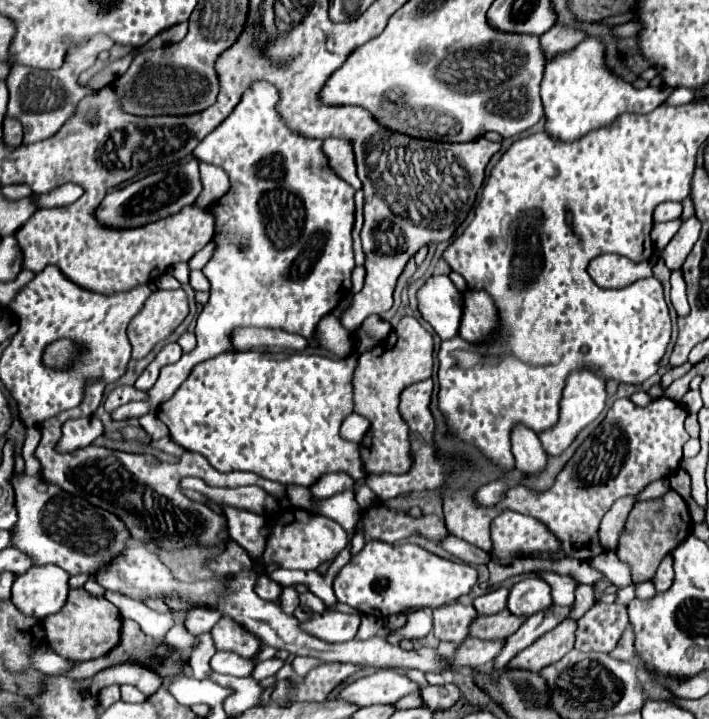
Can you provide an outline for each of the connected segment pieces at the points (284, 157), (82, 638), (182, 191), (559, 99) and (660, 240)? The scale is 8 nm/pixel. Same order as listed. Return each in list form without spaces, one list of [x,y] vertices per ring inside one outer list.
[[[258,82],[254,88],[244,92],[238,108],[200,144],[194,148],[194,156],[200,162],[208,162],[226,170],[230,178],[230,190],[210,206],[214,214],[214,238],[216,244],[210,262],[202,268],[210,282],[210,300],[204,304],[198,322],[196,338],[198,344],[192,352],[186,352],[178,362],[162,368],[156,384],[146,392],[146,400],[130,402],[112,412],[114,420],[140,418],[144,414],[156,412],[162,402],[166,402],[172,392],[186,380],[194,364],[214,358],[232,348],[232,332],[236,328],[274,328],[299,334],[310,340],[316,347],[314,332],[318,320],[332,312],[338,302],[344,300],[352,290],[350,274],[354,268],[352,252],[352,224],[354,224],[354,188],[340,180],[328,166],[322,152],[320,140],[310,140],[290,132],[280,116],[276,114],[278,90],[268,82]]]
[[[74,588],[68,594],[68,600],[64,608],[42,620],[42,626],[46,630],[46,640],[54,648],[54,652],[66,660],[90,660],[98,656],[106,656],[118,642],[120,642],[120,630],[122,630],[122,616],[118,608],[108,602],[104,596],[96,598],[90,596],[84,588]]]
[[[190,160],[186,164],[176,166],[174,170],[150,174],[142,180],[136,180],[124,188],[118,188],[118,190],[106,194],[104,200],[100,202],[100,206],[94,210],[94,218],[106,228],[116,228],[116,230],[138,228],[148,222],[172,216],[174,212],[180,212],[184,206],[190,206],[196,200],[196,196],[200,194],[200,190],[202,190],[202,186],[200,186],[198,162]]]
[[[596,38],[582,40],[570,54],[556,56],[544,70],[540,88],[546,132],[560,142],[574,142],[592,130],[608,128],[624,112],[652,112],[672,92],[668,86],[636,90],[604,66],[604,46]]]
[[[676,218],[676,220],[670,220],[670,222],[662,222],[662,224],[654,224],[652,240],[656,242],[656,246],[664,248],[672,240],[672,236],[680,228],[680,224],[682,224],[682,218]]]

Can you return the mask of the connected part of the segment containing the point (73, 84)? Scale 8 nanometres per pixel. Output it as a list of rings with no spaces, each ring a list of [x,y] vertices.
[[[94,36],[84,46],[74,48],[74,52],[66,56],[66,64],[58,70],[40,70],[40,68],[30,68],[30,66],[20,66],[20,64],[12,66],[6,78],[6,86],[10,92],[6,116],[22,122],[24,144],[34,144],[34,142],[54,136],[56,130],[64,126],[68,116],[74,114],[78,100],[82,100],[84,96],[96,94],[94,88],[78,84],[78,74],[90,68],[92,60],[96,60],[102,50],[110,50],[110,48],[112,48],[112,40],[108,36]]]

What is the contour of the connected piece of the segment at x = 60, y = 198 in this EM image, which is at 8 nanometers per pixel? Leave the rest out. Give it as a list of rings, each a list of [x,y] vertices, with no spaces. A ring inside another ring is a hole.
[[[62,184],[46,194],[34,194],[34,204],[38,208],[52,208],[52,206],[68,206],[82,196],[82,188],[78,184]]]

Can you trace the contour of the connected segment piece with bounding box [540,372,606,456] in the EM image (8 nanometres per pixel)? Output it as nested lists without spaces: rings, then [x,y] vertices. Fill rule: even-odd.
[[[572,372],[572,376],[568,376],[568,380],[566,380],[566,388],[562,394],[558,424],[540,434],[540,442],[542,442],[544,450],[550,456],[560,456],[574,442],[578,432],[600,416],[600,412],[604,410],[604,400],[606,400],[606,384],[598,376],[594,376],[590,372]]]

